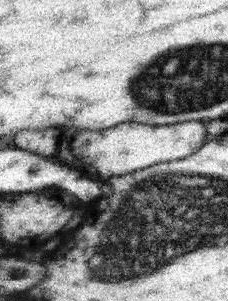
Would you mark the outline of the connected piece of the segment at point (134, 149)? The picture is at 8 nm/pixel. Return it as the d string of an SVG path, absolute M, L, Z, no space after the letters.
M194 120L171 125L152 125L124 122L107 130L64 130L60 151L61 162L75 167L85 175L108 181L114 176L128 175L137 169L183 160L196 154L212 138L207 132L206 121Z

